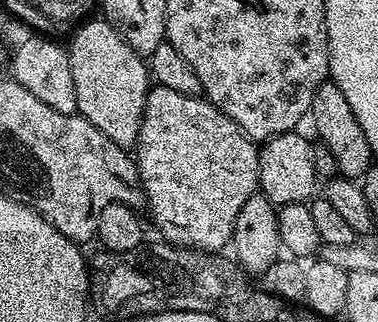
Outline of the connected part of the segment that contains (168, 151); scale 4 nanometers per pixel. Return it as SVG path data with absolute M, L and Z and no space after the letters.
M151 86L146 94L144 117L136 144L136 162L148 212L159 233L166 238L163 240L183 249L221 252L221 247L225 243L227 246L234 238L236 213L240 213L244 201L259 190L258 153L255 140L249 139L227 115L212 106L209 99L176 93L176 89Z

